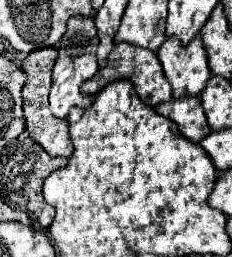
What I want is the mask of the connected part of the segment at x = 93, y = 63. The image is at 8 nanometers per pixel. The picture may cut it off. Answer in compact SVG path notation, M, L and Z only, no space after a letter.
M71 16L67 20L67 32L59 42L59 58L57 58L55 68L53 68L53 86L51 86L51 94L49 94L51 112L57 118L65 118L69 108L73 108L73 106L87 108L91 104L93 98L81 92L81 84L87 78L93 78L95 72L99 70L95 52L97 52L95 18L93 16Z

